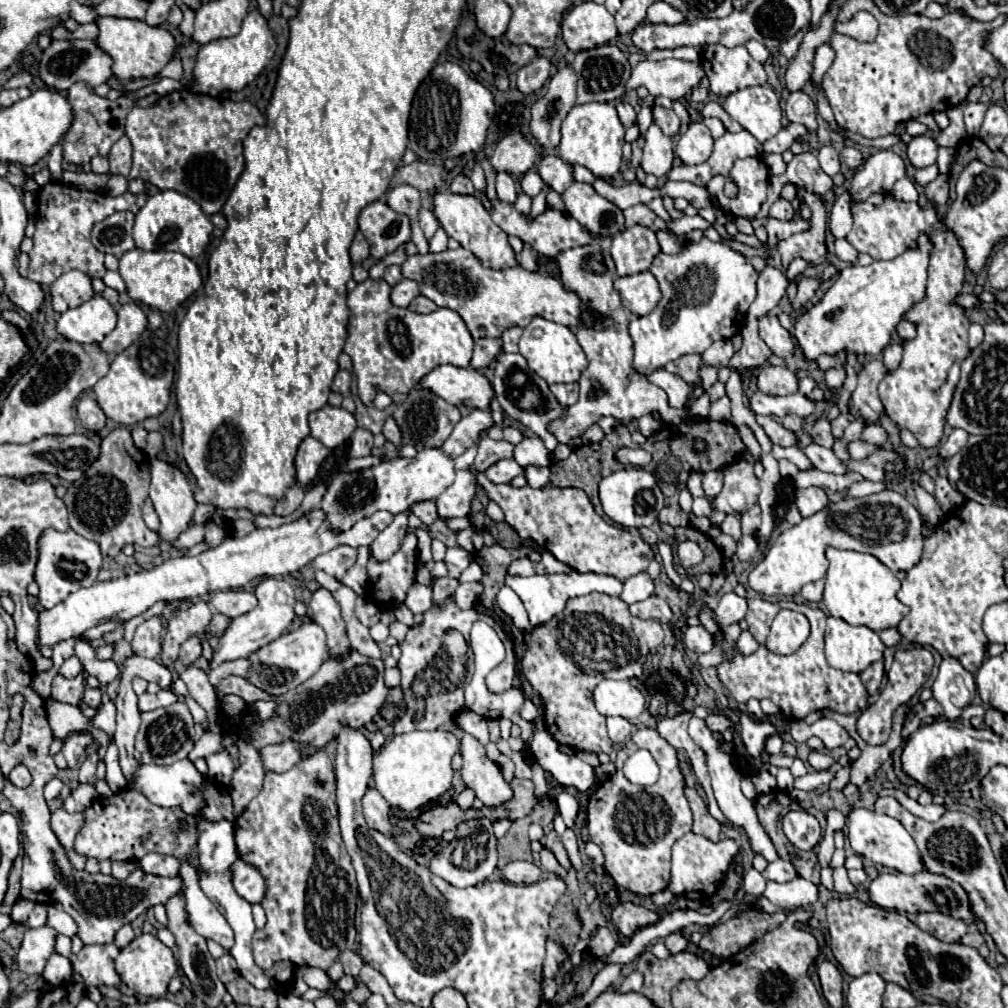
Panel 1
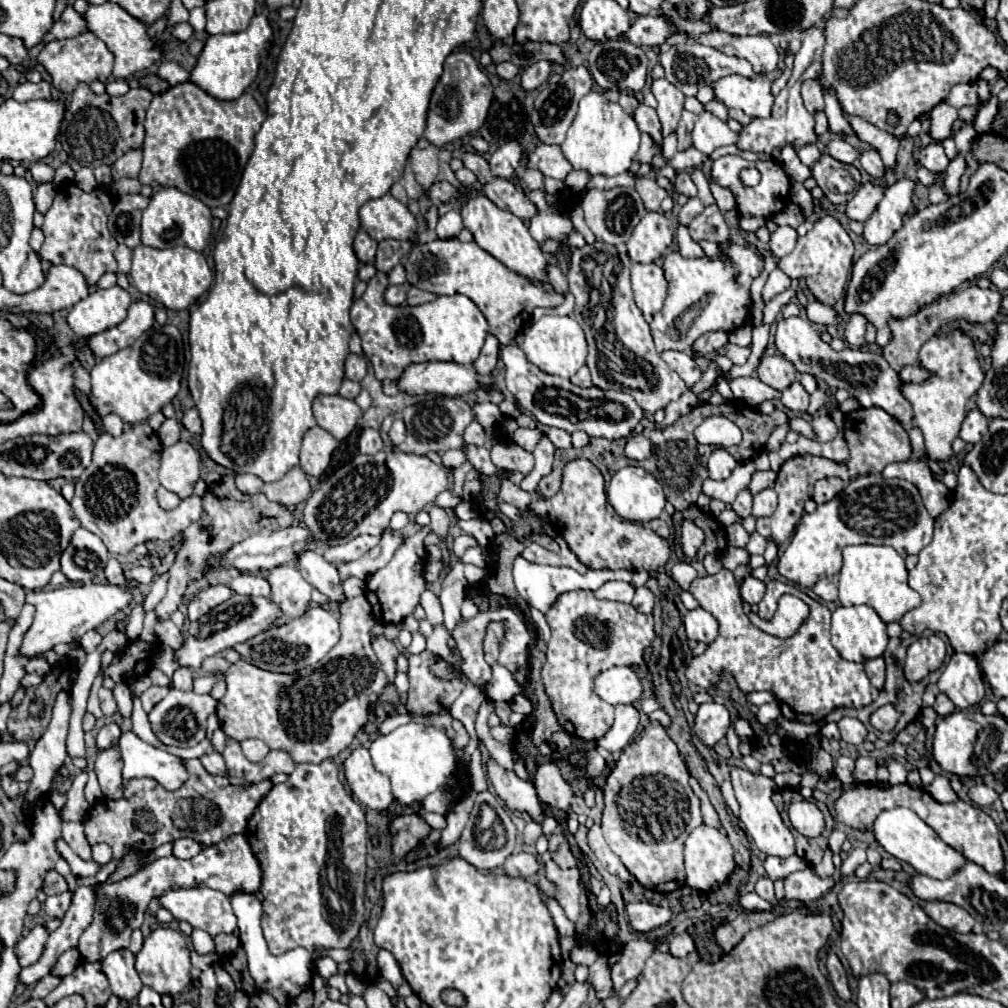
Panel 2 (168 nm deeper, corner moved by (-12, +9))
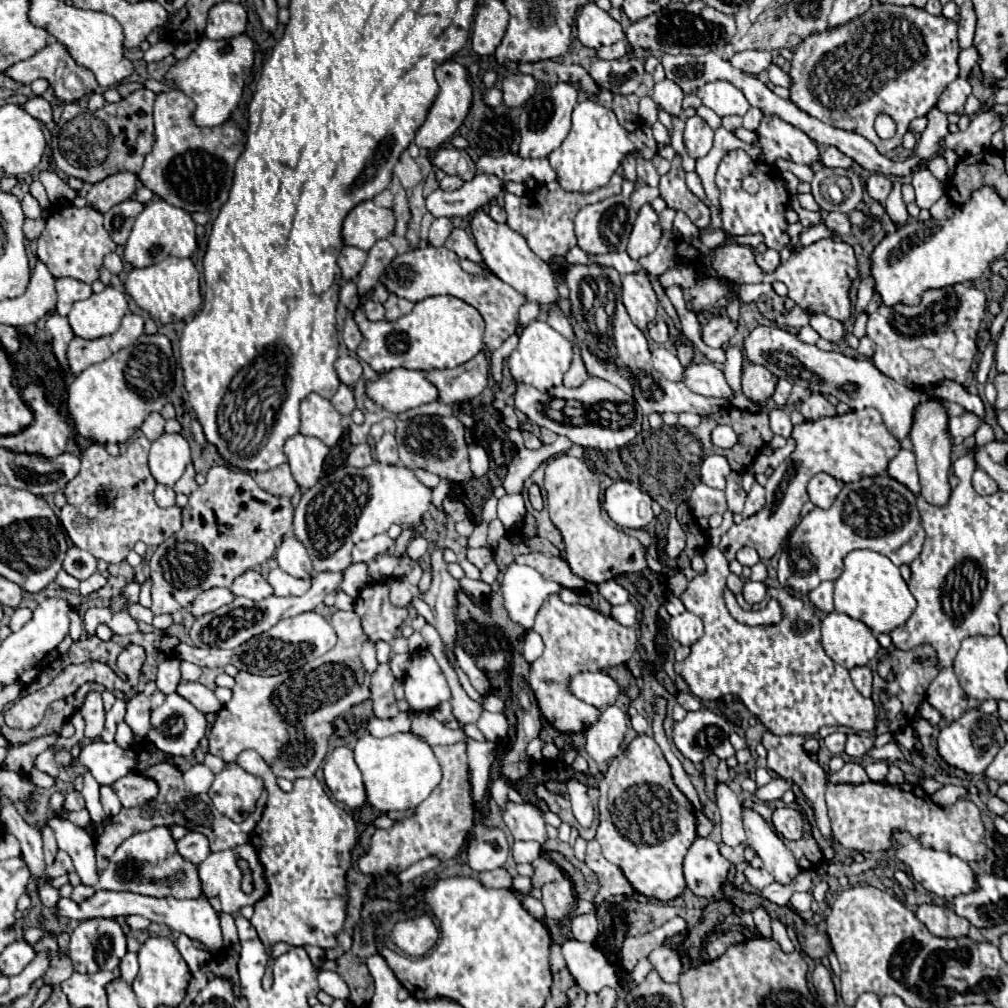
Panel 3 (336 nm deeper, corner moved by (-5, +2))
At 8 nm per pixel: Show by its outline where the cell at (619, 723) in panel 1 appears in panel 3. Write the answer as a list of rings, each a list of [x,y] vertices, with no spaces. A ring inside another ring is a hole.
[[[609,705],[599,719],[585,729],[585,751],[593,761],[607,761],[619,753],[621,741],[627,731],[627,719],[625,713]]]

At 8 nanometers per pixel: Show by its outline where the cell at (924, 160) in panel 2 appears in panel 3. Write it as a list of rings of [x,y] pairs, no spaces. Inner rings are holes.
[[[917,169],[913,173],[913,189],[915,189],[915,203],[919,209],[931,209],[933,203],[943,197],[943,185],[931,175],[929,169]]]

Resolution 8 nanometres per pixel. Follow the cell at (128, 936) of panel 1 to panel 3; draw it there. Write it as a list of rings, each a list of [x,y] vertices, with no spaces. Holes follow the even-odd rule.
[[[127,953],[127,955],[121,959],[121,965],[119,965],[121,979],[123,979],[127,985],[131,985],[131,981],[133,981],[135,975],[137,975],[137,969],[139,969],[139,965],[137,965],[137,955],[135,955],[135,953]]]

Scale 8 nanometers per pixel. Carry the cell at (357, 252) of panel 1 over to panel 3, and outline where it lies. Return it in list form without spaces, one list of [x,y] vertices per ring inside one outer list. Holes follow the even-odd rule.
[[[343,247],[337,257],[337,265],[341,269],[341,279],[355,281],[359,271],[365,265],[365,259],[367,259],[367,251],[357,249],[357,247]]]

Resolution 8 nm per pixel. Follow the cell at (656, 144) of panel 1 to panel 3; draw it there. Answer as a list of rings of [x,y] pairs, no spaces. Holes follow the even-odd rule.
[[[663,79],[655,83],[653,87],[653,99],[657,105],[661,105],[669,115],[681,115],[681,101],[685,97],[685,91],[671,79]]]

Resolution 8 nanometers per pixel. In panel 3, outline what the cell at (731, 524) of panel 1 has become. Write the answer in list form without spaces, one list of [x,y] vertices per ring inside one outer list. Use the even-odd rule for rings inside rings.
[[[731,471],[729,477],[727,477],[727,505],[729,505],[729,511],[731,513],[741,513],[743,509],[743,503],[745,503],[745,491],[741,487],[741,473],[737,471]]]

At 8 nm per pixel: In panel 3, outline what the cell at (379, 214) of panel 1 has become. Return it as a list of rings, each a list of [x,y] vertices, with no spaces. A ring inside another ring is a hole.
[[[373,201],[359,203],[343,221],[343,243],[369,251],[375,241],[393,233],[395,217],[391,209],[377,207]]]

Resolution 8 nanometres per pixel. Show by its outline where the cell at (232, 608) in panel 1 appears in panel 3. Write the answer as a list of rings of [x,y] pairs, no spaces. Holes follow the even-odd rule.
[[[245,571],[243,575],[239,575],[233,585],[229,587],[235,595],[241,595],[241,597],[247,597],[251,601],[261,601],[269,595],[273,595],[273,587],[267,583],[267,579],[257,573],[257,571]]]

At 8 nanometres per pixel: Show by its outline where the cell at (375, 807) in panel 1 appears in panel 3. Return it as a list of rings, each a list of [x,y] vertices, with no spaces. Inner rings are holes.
[[[335,747],[323,763],[325,785],[333,797],[345,803],[349,809],[365,805],[365,785],[361,773],[353,761],[353,751],[349,747]]]

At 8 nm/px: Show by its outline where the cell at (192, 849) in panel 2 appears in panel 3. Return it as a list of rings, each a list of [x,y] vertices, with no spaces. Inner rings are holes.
[[[189,831],[177,845],[179,845],[179,853],[185,859],[193,861],[195,865],[205,861],[209,857],[209,853],[211,853],[207,837],[203,833],[197,833],[197,831]]]

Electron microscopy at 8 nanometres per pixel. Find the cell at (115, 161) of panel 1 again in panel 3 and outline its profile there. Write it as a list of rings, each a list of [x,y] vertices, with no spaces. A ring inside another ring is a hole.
[[[117,173],[113,177],[107,177],[87,191],[87,205],[97,209],[99,213],[107,213],[113,205],[131,199],[135,195],[135,185],[137,177],[133,173]]]

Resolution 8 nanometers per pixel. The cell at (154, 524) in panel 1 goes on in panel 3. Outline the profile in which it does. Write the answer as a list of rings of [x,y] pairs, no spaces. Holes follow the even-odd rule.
[[[157,485],[155,487],[155,503],[159,507],[173,507],[175,505],[175,491],[173,487],[167,487],[167,485]]]

